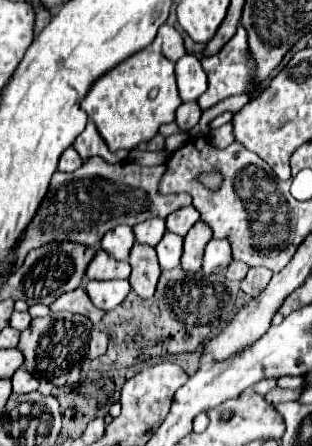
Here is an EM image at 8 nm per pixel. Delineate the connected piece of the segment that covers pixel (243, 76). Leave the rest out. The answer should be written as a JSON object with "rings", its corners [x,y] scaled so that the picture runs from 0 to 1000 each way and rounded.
{"rings":[[[769,54],[756,76],[737,85],[737,94],[686,126],[654,130],[647,135],[647,152],[660,161],[660,170],[673,175],[667,184],[667,202],[635,220],[635,233],[647,247],[686,238],[692,229],[731,220],[731,215],[756,215],[756,211],[795,211],[801,220],[821,220],[840,211],[833,188],[814,188],[814,161],[821,161],[821,139],[795,112],[795,76],[782,72],[782,58]]]}

